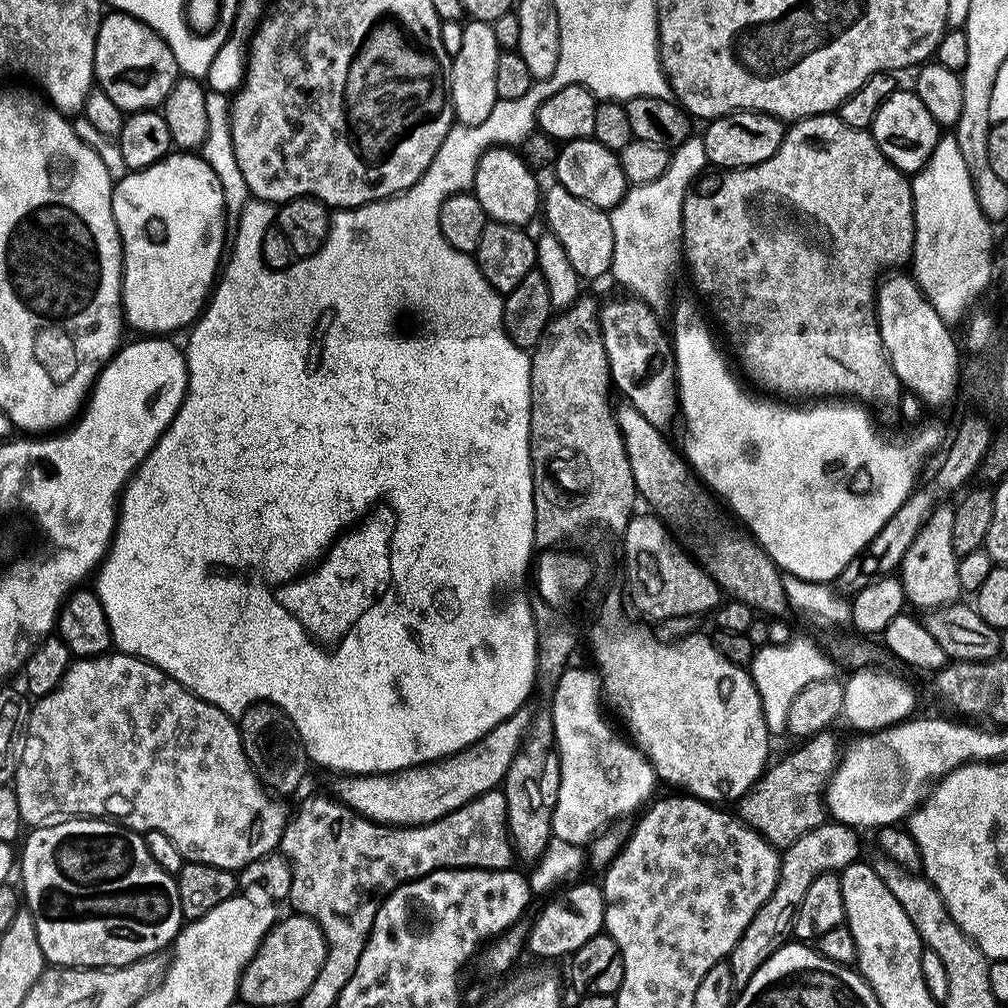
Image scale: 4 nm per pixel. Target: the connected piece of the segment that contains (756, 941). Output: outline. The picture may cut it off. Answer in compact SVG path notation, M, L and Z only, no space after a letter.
M826 822L818 826L818 830L810 830L810 834L798 838L798 842L794 842L794 846L783 853L778 886L770 902L766 902L766 906L758 910L754 922L750 922L746 934L742 934L730 957L733 982L737 989L745 988L754 978L754 974L758 974L758 970L762 970L762 966L766 966L766 962L770 962L770 958L774 958L774 954L778 954L778 950L789 943L794 932L796 915L810 891L810 886L814 886L814 882L822 878L822 874L841 874L861 859L860 840L856 836L859 836L857 829L848 828L845 824Z

